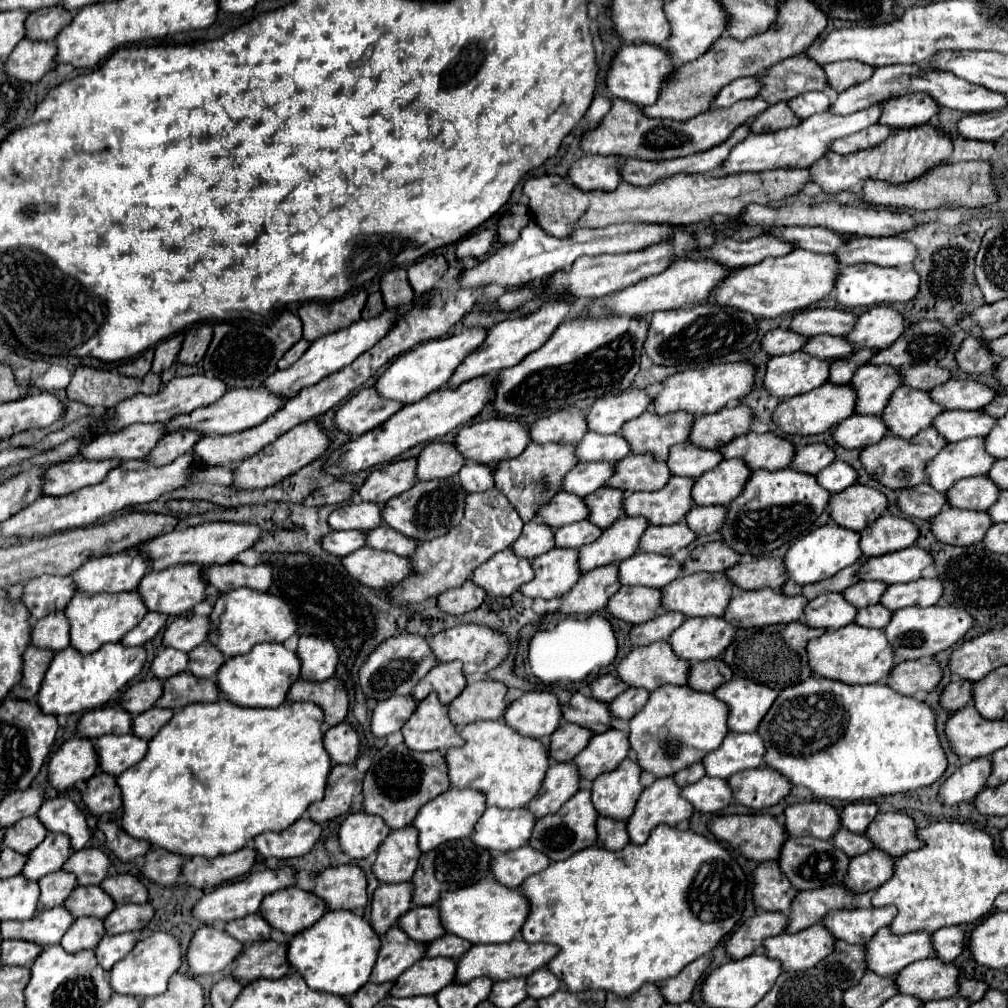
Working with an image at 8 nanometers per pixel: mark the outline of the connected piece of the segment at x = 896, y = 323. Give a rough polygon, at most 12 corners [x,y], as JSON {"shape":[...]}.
{"shape":[[890,306],[858,316],[846,336],[854,348],[888,348],[904,316]]}

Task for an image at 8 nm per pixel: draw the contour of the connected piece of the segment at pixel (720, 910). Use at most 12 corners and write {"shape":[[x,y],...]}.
{"shape":[[668,824],[530,876],[526,942],[622,998],[730,934],[748,878]]}

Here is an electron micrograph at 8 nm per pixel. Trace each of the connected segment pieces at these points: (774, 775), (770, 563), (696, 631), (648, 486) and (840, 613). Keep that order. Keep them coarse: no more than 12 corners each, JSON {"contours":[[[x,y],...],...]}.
{"contours":[[[766,764],[728,782],[734,800],[752,810],[774,806],[792,790]],[[782,558],[736,564],[726,574],[742,590],[782,588]],[[686,618],[668,642],[678,656],[722,656],[736,628],[724,618]],[[650,452],[616,464],[608,486],[628,496],[660,490],[672,472]],[[828,592],[808,602],[804,622],[838,630],[856,618],[842,594]]]}

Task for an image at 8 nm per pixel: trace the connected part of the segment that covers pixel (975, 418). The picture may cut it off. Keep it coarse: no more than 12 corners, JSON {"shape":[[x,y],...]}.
{"shape":[[946,410],[934,428],[948,440],[988,436],[996,418]]}

